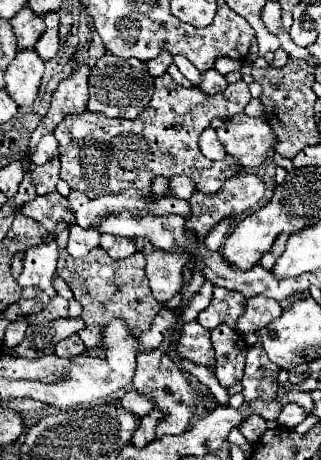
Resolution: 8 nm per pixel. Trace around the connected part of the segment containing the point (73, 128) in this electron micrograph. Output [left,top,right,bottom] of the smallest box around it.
[54,72,252,198]

